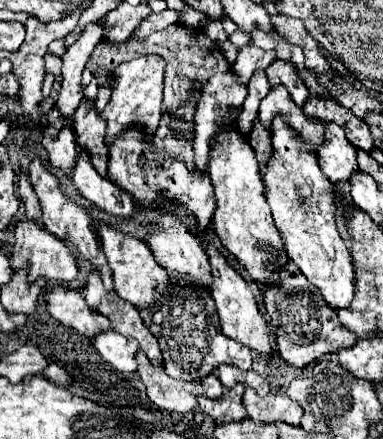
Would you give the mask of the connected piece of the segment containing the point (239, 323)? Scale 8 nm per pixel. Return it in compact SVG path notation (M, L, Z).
M204 240L206 244L206 254L212 266L212 298L216 300L216 310L220 316L220 326L222 332L242 344L246 344L248 348L260 352L260 354L270 354L272 346L270 346L270 336L268 336L268 328L266 328L266 320L258 310L258 302L248 286L248 282L236 272L236 268L228 262L228 258L216 248L212 246L210 240Z

